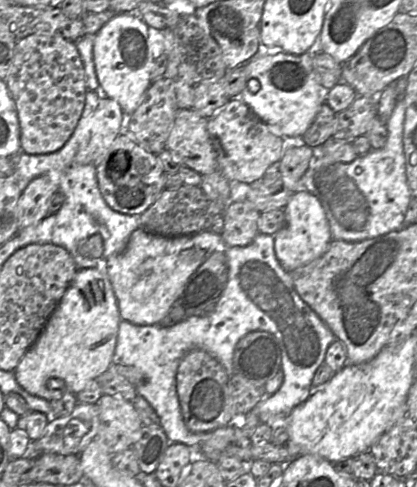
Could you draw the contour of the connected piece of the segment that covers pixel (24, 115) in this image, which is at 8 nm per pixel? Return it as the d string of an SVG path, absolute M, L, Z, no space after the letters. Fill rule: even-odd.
M31 34L20 39L4 81L17 109L20 152L40 155L61 149L78 124L87 92L84 66L75 42L59 34Z

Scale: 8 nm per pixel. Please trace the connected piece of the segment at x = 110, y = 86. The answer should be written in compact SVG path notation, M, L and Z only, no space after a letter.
M120 13L93 36L93 61L99 82L96 90L99 99L108 97L115 100L126 114L131 115L136 110L151 85L154 59L163 53L158 42L158 32L149 28L134 13Z

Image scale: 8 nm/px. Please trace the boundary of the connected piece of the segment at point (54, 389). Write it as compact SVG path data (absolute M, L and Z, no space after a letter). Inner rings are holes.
M79 269L37 340L14 370L17 383L29 394L48 402L61 399L66 391L79 393L112 365L120 321L117 300L105 270Z

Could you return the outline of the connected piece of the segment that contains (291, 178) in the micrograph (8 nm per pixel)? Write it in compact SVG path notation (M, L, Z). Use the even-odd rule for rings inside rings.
M306 145L287 149L280 160L279 172L286 186L293 190L293 193L301 191L300 182L302 176L308 169L314 150Z

